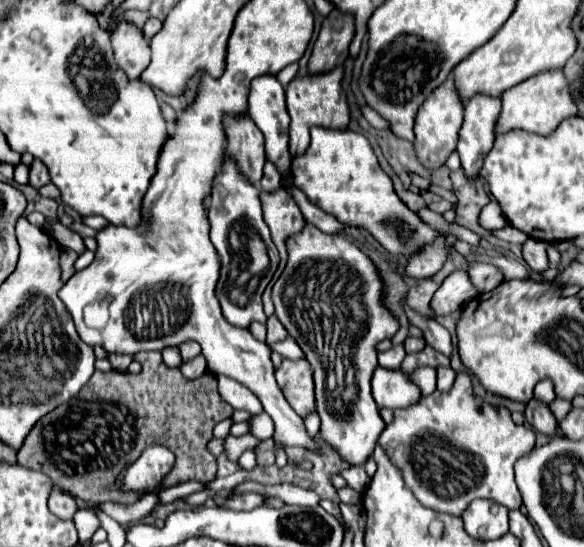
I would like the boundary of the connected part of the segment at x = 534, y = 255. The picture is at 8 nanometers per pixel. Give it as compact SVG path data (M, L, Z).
M526 238L526 242L522 244L522 256L524 256L526 264L534 272L544 272L548 268L546 248L548 248L548 244L542 242L542 240L530 240L530 238Z

